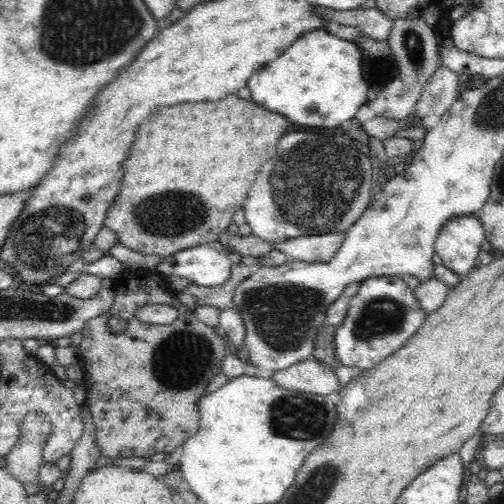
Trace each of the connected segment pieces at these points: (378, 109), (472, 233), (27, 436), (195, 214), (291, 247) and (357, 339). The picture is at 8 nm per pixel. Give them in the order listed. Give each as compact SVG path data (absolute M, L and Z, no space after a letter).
M422 17L393 21L392 30L386 41L398 61L399 75L379 91L378 98L375 101L370 102L375 116L403 121L414 115L415 104L426 83L435 74L437 68L441 66L440 47L436 35L435 30L430 29Z
M478 216L454 218L440 230L434 252L453 274L467 275L475 268L484 240L487 239Z
M29 412L24 417L20 436L5 455L5 468L23 483L29 498L41 488L39 470L44 462L43 450L50 433L50 419L44 413Z
M237 94L225 96L222 100L214 102L204 101L198 102L198 104L196 102L194 104L180 104L180 106L164 108L158 114L150 114L142 122L142 126L136 130L136 140L134 140L134 144L132 144L132 148L130 148L124 164L122 164L124 176L122 176L120 190L118 190L118 194L113 199L113 204L105 215L103 226L108 228L117 237L117 242L122 244L122 246L146 256L156 255L161 258L166 258L178 250L186 250L186 248L217 241L220 234L224 233L224 230L227 230L227 227L233 222L233 216L235 216L236 212L243 208L251 189L250 186L256 180L256 174L260 172L261 166L264 166L264 163L268 162L268 159L271 159L276 154L278 138L286 134L288 122L289 120L285 116L270 112L250 99L246 100L238 97Z
M330 233L310 237L298 237L296 239L284 239L272 243L272 248L278 249L288 259L292 260L307 263L329 262L344 240L344 234Z
M378 276L360 281L357 292L348 302L344 320L336 326L333 349L336 360L363 373L388 358L415 336L427 315L421 309L415 290L400 276Z

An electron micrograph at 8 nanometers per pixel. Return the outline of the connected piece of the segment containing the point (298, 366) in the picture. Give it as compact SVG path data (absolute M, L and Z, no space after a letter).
M313 356L292 362L284 370L274 370L272 380L276 385L290 389L292 392L331 396L331 392L338 390L339 383L335 369L324 365Z

